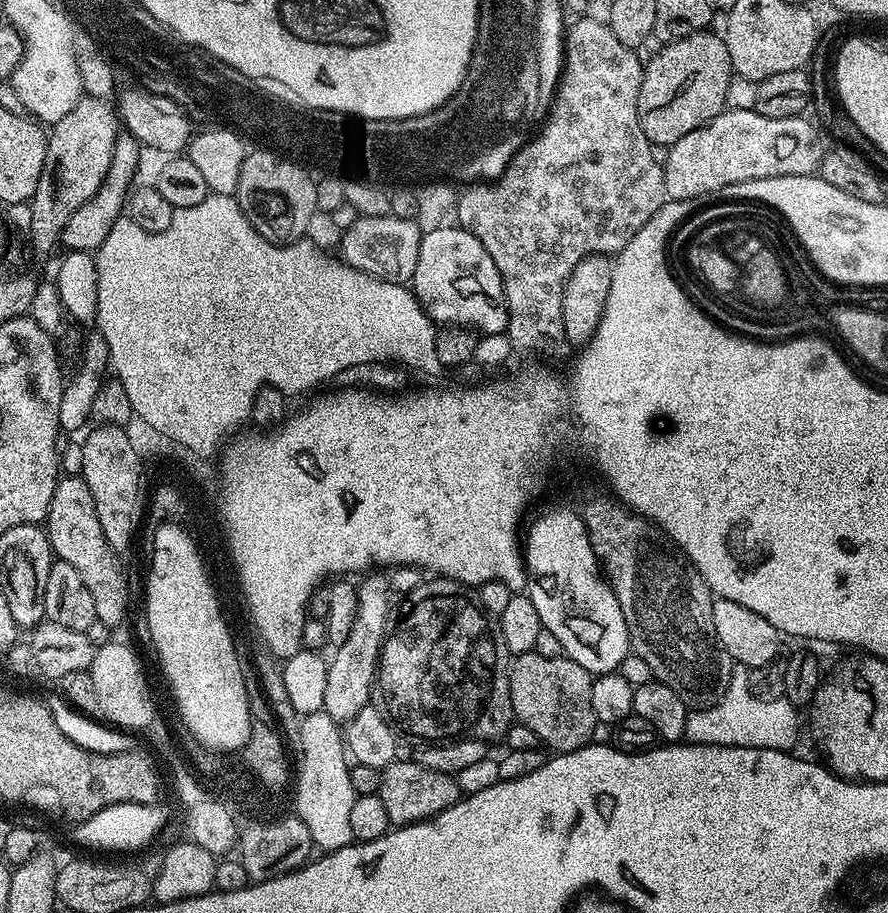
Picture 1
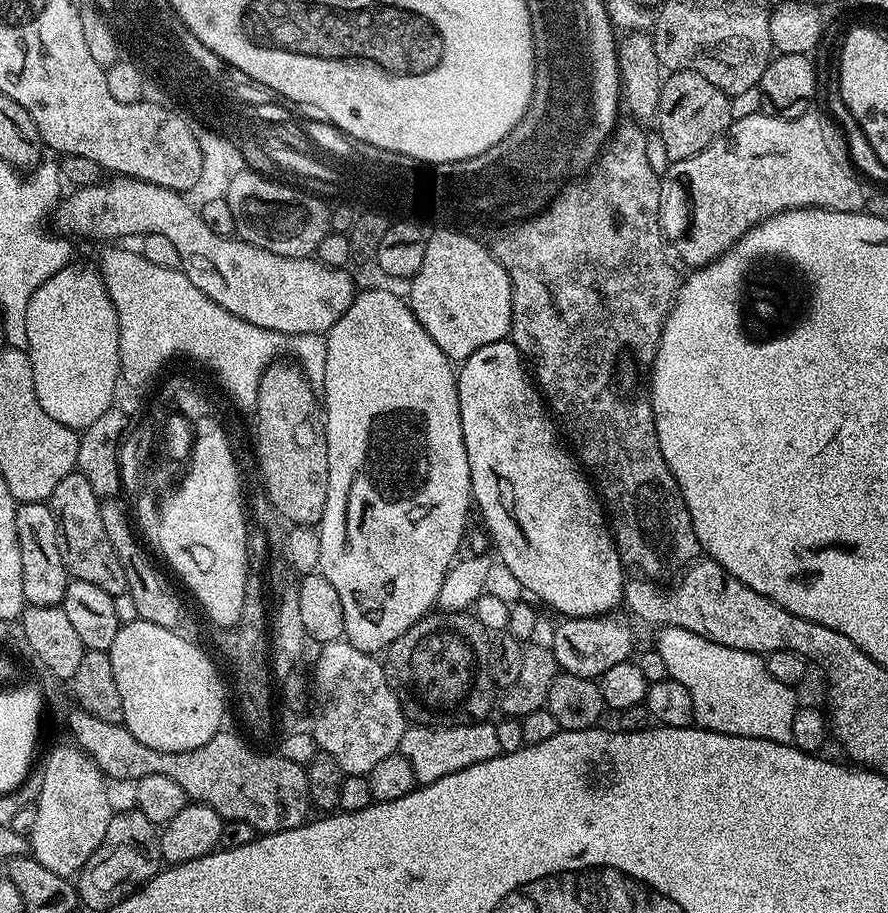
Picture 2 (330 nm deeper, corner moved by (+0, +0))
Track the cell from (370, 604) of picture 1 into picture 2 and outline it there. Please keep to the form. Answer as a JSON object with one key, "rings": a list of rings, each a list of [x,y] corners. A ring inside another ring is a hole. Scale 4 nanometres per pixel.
{"rings":[[[368,288],[357,291],[352,304],[334,322],[334,326],[326,333],[326,370],[322,385],[322,427],[328,443],[328,493],[326,494],[326,510],[322,514],[318,531],[321,540],[321,558],[319,571],[328,579],[330,586],[338,590],[338,598],[342,601],[344,611],[344,636],[348,643],[358,650],[369,654],[383,653],[410,626],[414,626],[433,611],[434,605],[442,590],[443,580],[449,568],[457,559],[456,551],[462,548],[466,540],[466,529],[469,527],[468,507],[473,507],[472,479],[470,478],[470,462],[466,458],[466,446],[462,434],[462,418],[460,417],[460,395],[456,389],[457,373],[453,361],[426,334],[426,330],[418,322],[411,307],[404,304],[392,292],[384,288]]]}

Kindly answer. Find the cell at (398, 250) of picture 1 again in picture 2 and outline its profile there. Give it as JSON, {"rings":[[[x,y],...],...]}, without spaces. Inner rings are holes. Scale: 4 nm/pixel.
{"rings":[[[116,176],[110,180],[91,184],[85,188],[76,188],[69,196],[67,193],[54,209],[57,228],[55,231],[60,234],[71,234],[73,237],[81,236],[84,240],[112,240],[108,242],[119,241],[116,240],[119,236],[143,238],[150,234],[166,234],[166,238],[170,238],[170,243],[178,249],[180,271],[187,274],[190,282],[194,282],[194,286],[198,286],[202,294],[206,294],[214,302],[230,310],[230,314],[254,326],[283,332],[289,338],[328,333],[334,322],[338,322],[338,318],[346,314],[346,310],[351,306],[358,288],[357,285],[352,285],[352,280],[344,268],[331,268],[312,256],[290,258],[274,254],[270,250],[255,248],[245,240],[214,234],[214,230],[210,230],[210,226],[202,222],[199,211],[187,195],[131,176]]]}

